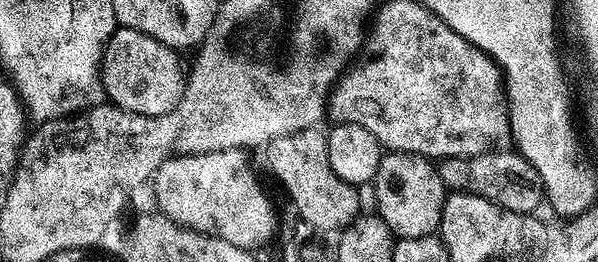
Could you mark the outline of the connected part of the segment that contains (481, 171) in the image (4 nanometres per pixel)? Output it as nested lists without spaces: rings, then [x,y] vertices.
[[[507,149],[469,158],[444,160],[437,169],[443,178],[443,186],[455,193],[485,197],[489,202],[518,215],[538,212],[538,207],[545,203],[543,180],[521,155],[511,149],[503,150]]]

